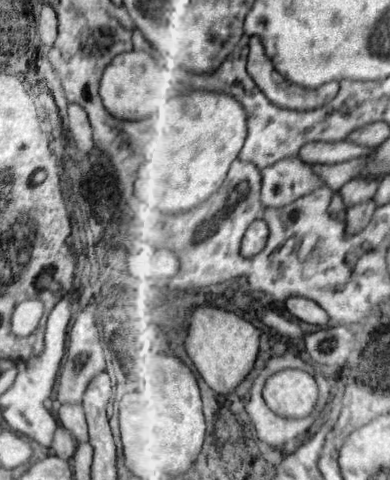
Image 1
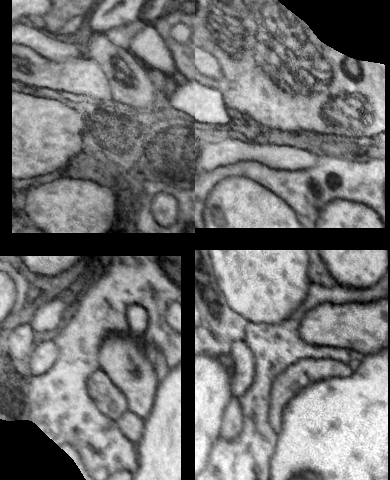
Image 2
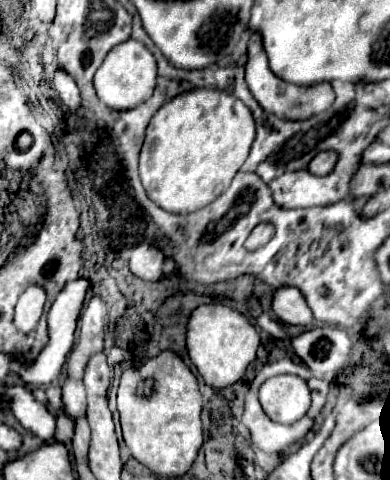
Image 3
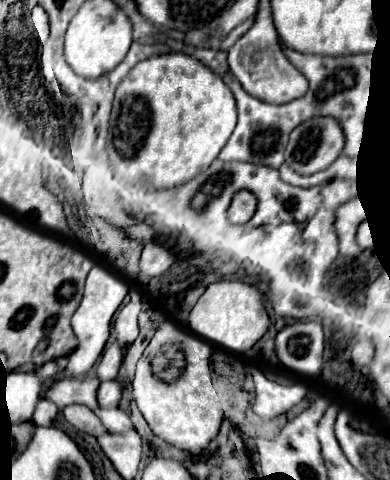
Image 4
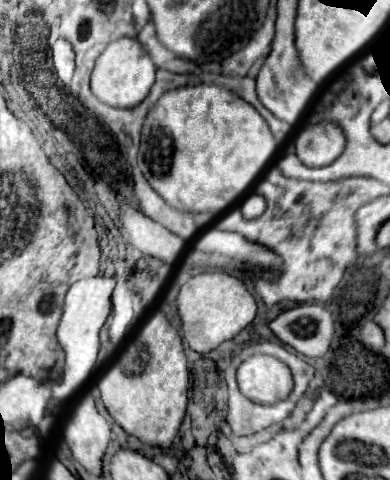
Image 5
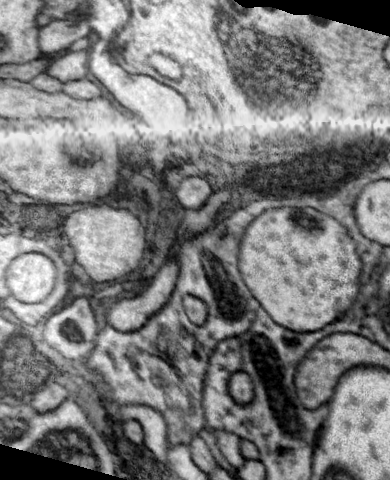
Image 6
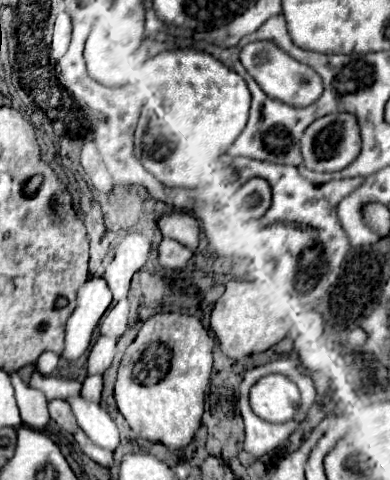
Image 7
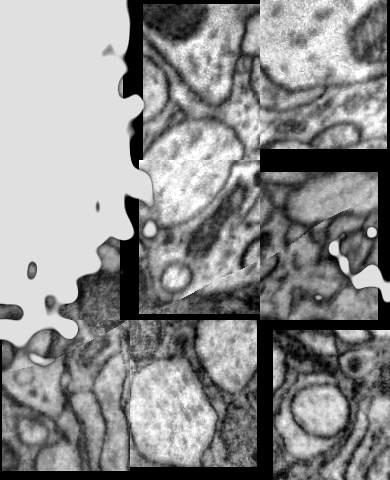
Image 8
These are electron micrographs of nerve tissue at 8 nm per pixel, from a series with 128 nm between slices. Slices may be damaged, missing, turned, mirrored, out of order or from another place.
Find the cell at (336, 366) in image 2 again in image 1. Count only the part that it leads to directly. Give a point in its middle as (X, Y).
(285, 95)

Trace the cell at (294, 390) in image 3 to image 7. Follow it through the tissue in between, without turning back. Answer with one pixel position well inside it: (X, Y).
(274, 398)

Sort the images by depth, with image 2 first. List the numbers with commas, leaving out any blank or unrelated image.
2, 8, 1, 3, 6, 5, 4, 7

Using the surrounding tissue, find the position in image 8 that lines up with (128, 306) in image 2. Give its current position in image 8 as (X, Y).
(260, 279)

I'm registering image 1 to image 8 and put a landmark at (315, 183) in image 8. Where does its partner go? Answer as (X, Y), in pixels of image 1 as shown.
(341, 159)

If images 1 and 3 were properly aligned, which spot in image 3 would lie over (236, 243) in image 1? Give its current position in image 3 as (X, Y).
(235, 251)

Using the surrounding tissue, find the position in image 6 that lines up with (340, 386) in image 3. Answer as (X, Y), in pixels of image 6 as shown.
(24, 339)

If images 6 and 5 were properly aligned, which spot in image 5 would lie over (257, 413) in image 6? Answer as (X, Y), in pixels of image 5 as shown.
(335, 126)

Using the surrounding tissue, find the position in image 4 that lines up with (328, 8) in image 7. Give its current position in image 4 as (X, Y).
(315, 4)

